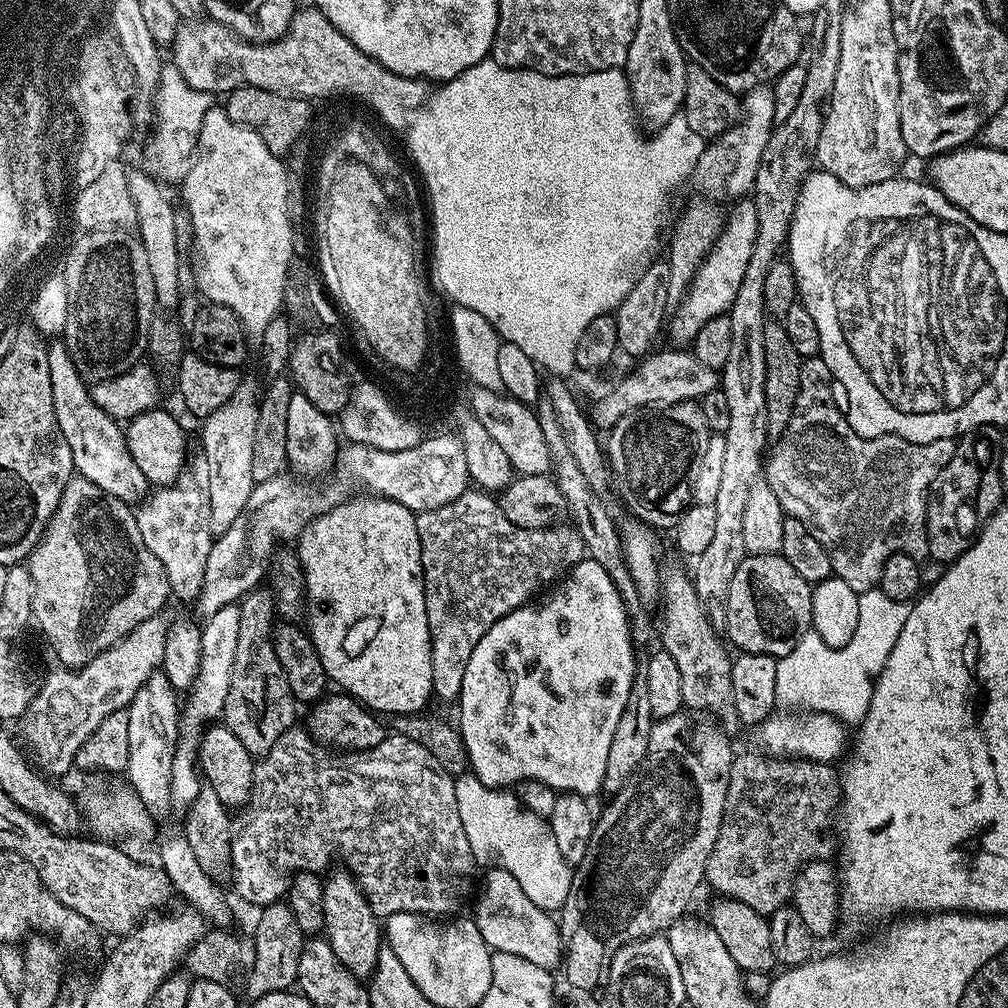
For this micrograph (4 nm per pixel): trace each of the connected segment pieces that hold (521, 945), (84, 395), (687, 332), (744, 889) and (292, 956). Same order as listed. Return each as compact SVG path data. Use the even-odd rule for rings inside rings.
M491 868L482 884L482 892L472 913L479 933L493 951L515 954L534 965L555 969L564 954L559 923L540 907L535 906L515 881L514 874L501 868Z
M56 338L51 342L53 344L49 343L47 350L50 388L54 390L54 412L66 444L70 446L73 469L123 504L139 505L149 493L150 485L146 474L138 470L138 462L134 462L130 454L125 429L102 406L96 404L89 385L76 369L63 339Z
M748 196L741 197L729 208L731 210L728 210L729 216L719 239L713 244L703 266L696 272L681 303L678 322L669 323L668 331L670 330L673 347L684 348L691 345L702 326L711 318L725 315L737 297L743 275L746 274L746 267L750 262L750 255L753 254L754 242L757 241L758 214L754 200Z
M763 751L744 752L733 755L732 765L730 766L730 786L726 790L726 806L724 807L724 817L722 826L718 830L718 838L714 842L714 850L708 859L708 871L706 873L707 887L712 887L716 894L721 897L746 902L750 910L758 910L765 914L771 914L785 907L791 901L792 889L796 883L796 875L806 864L813 864L815 860L831 861L838 848L838 836L832 833L832 819L837 819L838 813L842 808L842 780L831 763L818 760L801 760L799 758L781 758Z
M285 901L265 905L261 912L256 932L252 936L255 942L255 962L251 975L244 983L248 1000L252 1002L264 994L289 991L296 984L298 961L306 939Z

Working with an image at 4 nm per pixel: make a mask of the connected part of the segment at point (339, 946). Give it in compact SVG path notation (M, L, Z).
M350 871L331 872L327 873L323 881L322 910L325 914L323 935L334 950L334 954L338 954L342 966L350 970L350 974L361 978L371 977L382 947L381 921L374 914L367 896Z

